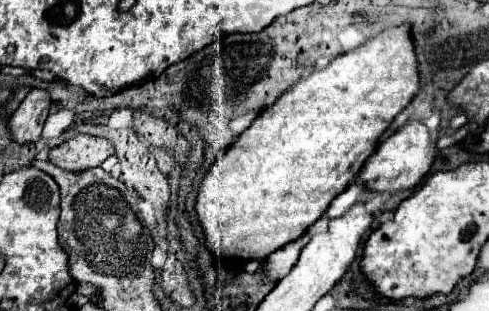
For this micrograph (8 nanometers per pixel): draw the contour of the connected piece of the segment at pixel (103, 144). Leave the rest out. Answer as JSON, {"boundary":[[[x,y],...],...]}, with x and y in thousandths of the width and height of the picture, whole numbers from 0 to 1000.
{"boundary":[[[157,431],[145,450],[112,469],[100,489],[100,514],[133,547],[157,553],[202,534],[227,495],[235,495],[235,476],[231,463],[223,463],[223,450],[182,431]]]}

